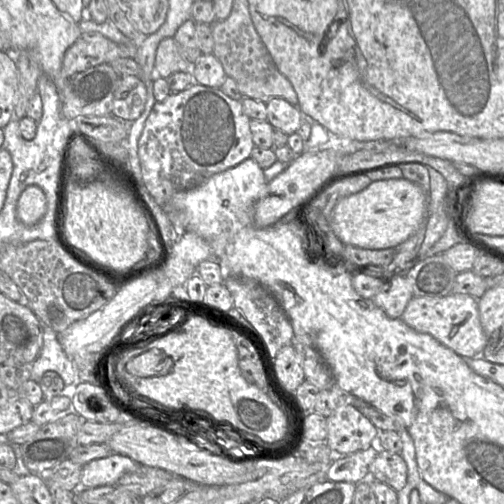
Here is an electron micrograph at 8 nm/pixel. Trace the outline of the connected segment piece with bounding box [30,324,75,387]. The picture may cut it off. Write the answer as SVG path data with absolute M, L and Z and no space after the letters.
M43 324L43 345L39 356L33 362L30 380L39 383L46 371L56 372L62 378L65 387L75 378L73 360L63 350L58 333Z

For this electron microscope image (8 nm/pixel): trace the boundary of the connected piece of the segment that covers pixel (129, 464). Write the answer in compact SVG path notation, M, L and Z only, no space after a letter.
M111 453L106 457L91 460L82 466L80 486L81 488L94 488L110 484L140 466L127 456Z

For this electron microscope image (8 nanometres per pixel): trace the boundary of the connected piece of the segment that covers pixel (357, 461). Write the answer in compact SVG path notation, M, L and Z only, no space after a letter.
M373 445L366 450L334 459L327 470L327 480L358 484L361 481L370 479L369 466L379 452L380 448L377 445Z

